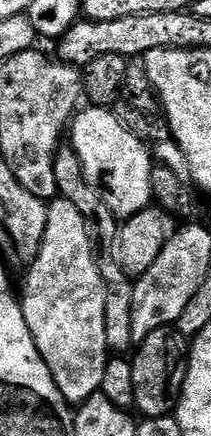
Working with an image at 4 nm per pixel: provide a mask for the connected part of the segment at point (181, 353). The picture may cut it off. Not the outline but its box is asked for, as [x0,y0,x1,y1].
[130,327,189,418]

